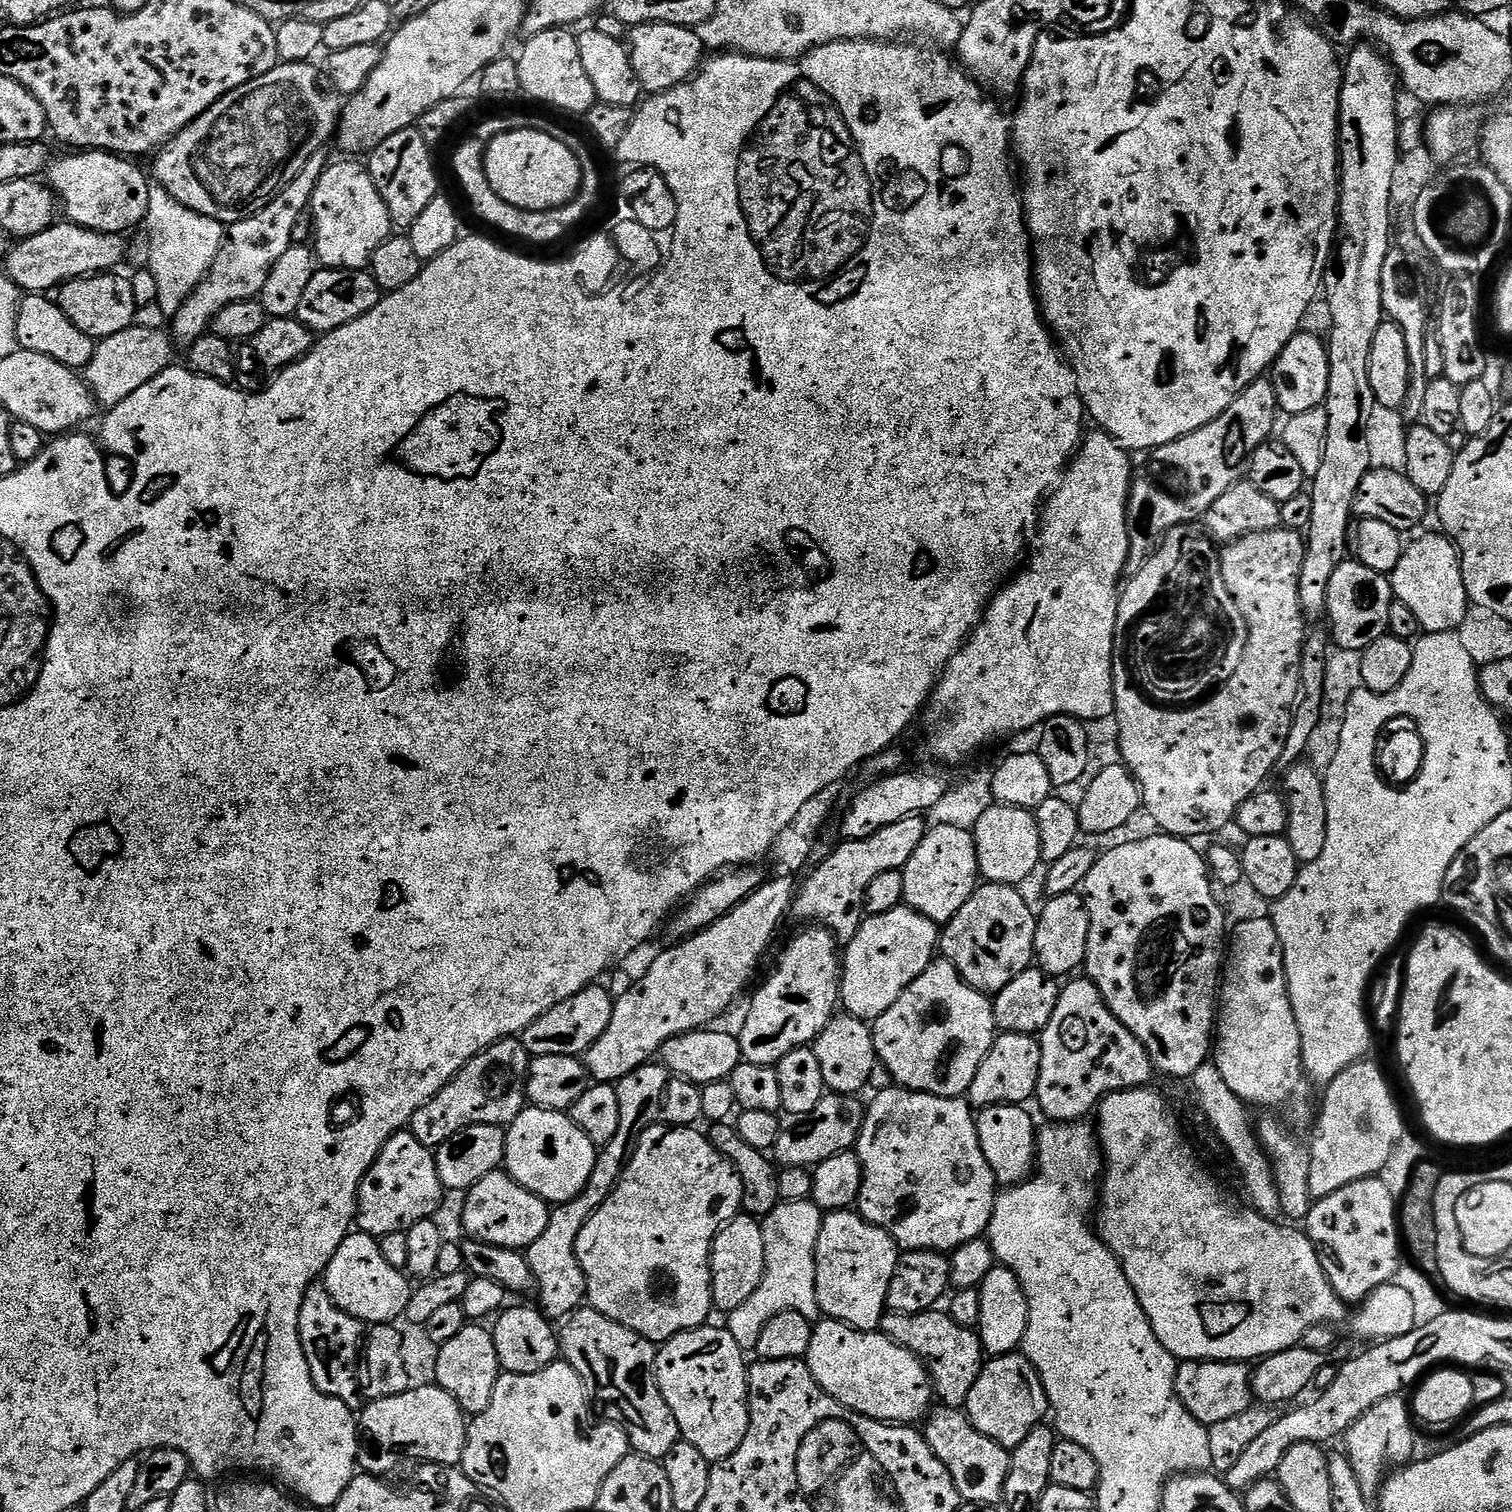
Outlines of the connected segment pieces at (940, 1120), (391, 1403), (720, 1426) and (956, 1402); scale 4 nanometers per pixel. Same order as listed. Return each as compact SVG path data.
M893 1086L883 1089L872 1096L872 1105L867 1105L862 1122L860 1136L855 1142L854 1151L862 1166L862 1190L858 1201L858 1211L865 1220L885 1228L897 1245L907 1251L934 1251L950 1254L955 1248L960 1248L966 1242L983 1237L988 1230L988 1223L994 1210L994 1202L998 1195L998 1185L994 1178L994 1170L990 1170L990 1162L986 1162L986 1154L982 1154L982 1146L978 1142L976 1117L974 1109L967 1099L958 1096L935 1096L929 1092L914 1092L911 1088Z
M438 1386L429 1388L411 1387L408 1391L397 1396L365 1403L358 1416L358 1428L363 1439L367 1441L367 1451L368 1448L372 1451L368 1457L365 1455L362 1460L363 1471L368 1474L384 1474L384 1471L388 1468L388 1463L395 1456L400 1460L416 1460L415 1462L445 1466L459 1465L464 1459L464 1443L468 1437L466 1413L460 1409L454 1397L446 1394L446 1390L442 1390Z
M705 1326L702 1328L691 1328L685 1332L679 1332L674 1338L664 1341L659 1345L656 1354L656 1381L658 1382L658 1390L662 1394L662 1398L666 1398L666 1406L670 1406L670 1414L674 1414L674 1422L678 1422L678 1430L683 1443L694 1446L700 1453L702 1458L706 1458L709 1462L717 1460L725 1460L730 1458L730 1454L734 1454L734 1450L738 1450L738 1446L742 1446L742 1438L746 1438L746 1430L748 1429L748 1370L749 1365L744 1364L745 1349L738 1346L738 1342L734 1342L734 1334L728 1332L727 1327L712 1328L713 1326Z
M929 1310L920 1313L898 1313L885 1311L880 1320L879 1331L889 1336L893 1342L910 1350L924 1363L928 1375L932 1378L932 1390L935 1399L949 1410L960 1410L970 1398L970 1390L974 1390L974 1382L978 1382L978 1374L986 1363L986 1349L980 1340L976 1328L958 1326L947 1311Z

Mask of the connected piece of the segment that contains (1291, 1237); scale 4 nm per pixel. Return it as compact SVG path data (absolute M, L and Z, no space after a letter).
M1155 1087L1124 1088L1120 1092L1112 1092L1104 1097L1098 1105L1100 1112L1100 1128L1098 1124L1098 1147L1102 1153L1102 1183L1098 1189L1098 1215L1094 1224L1104 1245L1116 1255L1130 1286L1134 1286L1134 1294L1138 1294L1138 1302L1142 1310L1146 1310L1146 1318L1150 1318L1150 1326L1154 1334L1158 1334L1158 1342L1166 1346L1171 1356L1177 1361L1185 1360L1230 1360L1233 1362L1259 1362L1266 1356L1273 1356L1287 1348L1297 1347L1304 1333L1312 1327L1327 1325L1340 1320L1346 1311L1346 1305L1340 1295L1330 1286L1324 1277L1322 1262L1318 1262L1318 1254L1310 1242L1307 1231L1287 1228L1284 1222L1262 1218L1247 1203L1235 1200L1206 1169L1200 1165L1194 1149L1188 1145L1180 1124L1174 1113L1168 1109L1164 1096L1155 1092Z

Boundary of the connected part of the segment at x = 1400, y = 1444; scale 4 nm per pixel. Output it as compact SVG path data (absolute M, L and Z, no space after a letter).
M1403 1395L1387 1396L1382 1402L1366 1410L1366 1414L1359 1416L1342 1437L1343 1451L1350 1466L1354 1466L1354 1474L1362 1486L1362 1494L1369 1498L1379 1497L1384 1481L1393 1466L1407 1465L1417 1455L1416 1432L1412 1429L1414 1416L1410 1411L1409 1401L1404 1399Z

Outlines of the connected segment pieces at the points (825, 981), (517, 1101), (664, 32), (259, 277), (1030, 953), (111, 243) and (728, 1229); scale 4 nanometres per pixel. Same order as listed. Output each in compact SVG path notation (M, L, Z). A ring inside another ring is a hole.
M823 926L801 928L804 929L785 946L776 973L748 1004L738 1039L741 1057L749 1064L775 1066L790 1050L811 1045L837 1011L842 979L837 937Z
M509 1038L499 1040L497 1044L491 1044L486 1051L480 1052L470 1062L466 1062L466 1066L462 1066L462 1070L458 1070L458 1074L447 1086L438 1090L438 1094L434 1094L434 1098L430 1098L430 1102L426 1102L414 1113L410 1125L412 1136L418 1138L418 1142L422 1142L422 1146L435 1150L442 1142L446 1142L446 1138L458 1134L458 1130L462 1130L466 1126L478 1126L479 1124L507 1126L511 1124L526 1107L524 1081L528 1074L529 1063L528 1051L525 1050L519 1039Z
M633 24L627 33L626 44L634 74L638 74L641 89L648 94L659 94L691 80L706 56L698 34L677 24Z
M313 154L298 174L298 178L294 178L294 182L290 182L288 188L283 188L262 210L258 210L253 216L248 216L245 220L239 220L238 223L227 229L224 244L218 250L217 257L214 258L204 280L186 298L185 304L181 306L176 316L171 317L170 335L179 347L181 344L181 349L187 350L194 342L198 342L198 338L209 335L214 318L222 310L226 310L226 306L230 306L234 302L254 300L259 297L262 286L266 286L266 278L270 278L270 270L274 270L274 262L278 262L278 258L282 258L282 254L286 254L289 248L293 247L292 231L296 228L296 219L303 212L305 215L309 211L314 186L318 186L318 178L322 178L326 167L326 160L323 160L322 157L323 155Z
M981 883L976 891L950 918L950 922L943 925L938 936L938 952L943 959L949 960L958 970L958 974L972 988L985 994L1001 992L1011 980L1018 978L1027 968L1034 964L1034 938L1036 937L1037 913L1023 900L1019 894L1019 887L1010 884Z
M57 222L42 230L42 234L19 241L9 251L6 274L19 286L21 293L48 294L79 276L108 274L119 269L116 267L125 262L130 251L129 241L124 239L118 232L95 232L71 222Z
M735 1216L712 1239L712 1307L717 1313L727 1314L738 1310L762 1282L766 1266L766 1242L762 1238L762 1224L757 1217Z

